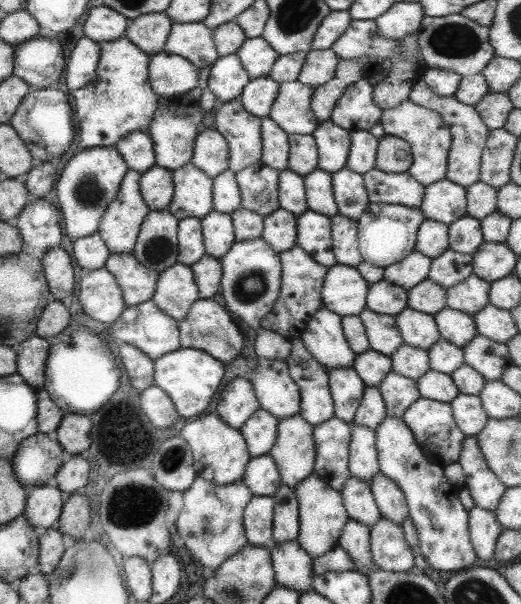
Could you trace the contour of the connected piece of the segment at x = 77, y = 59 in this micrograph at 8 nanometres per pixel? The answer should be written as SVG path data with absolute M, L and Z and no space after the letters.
M81 37L69 55L65 65L67 89L77 90L95 81L94 71L99 61L100 48L98 43Z

